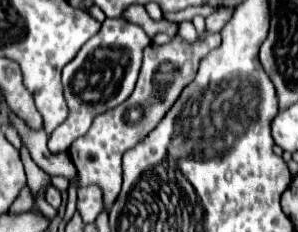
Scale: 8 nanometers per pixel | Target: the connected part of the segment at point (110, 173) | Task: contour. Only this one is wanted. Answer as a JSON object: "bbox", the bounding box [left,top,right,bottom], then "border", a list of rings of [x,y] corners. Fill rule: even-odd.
{"bbox":[69,34,221,208],"border":[[[207,34],[203,40],[185,42],[183,38],[175,36],[171,42],[163,46],[147,46],[143,56],[143,66],[139,72],[137,86],[133,94],[119,104],[113,110],[107,110],[99,114],[89,132],[75,140],[69,148],[69,156],[77,168],[79,174],[79,186],[97,184],[104,192],[104,202],[109,208],[118,197],[122,187],[122,157],[125,150],[133,148],[137,142],[141,142],[157,124],[159,120],[169,112],[169,108],[179,98],[181,90],[195,78],[199,60],[209,54],[209,50],[217,48],[221,44],[219,34]]]}

